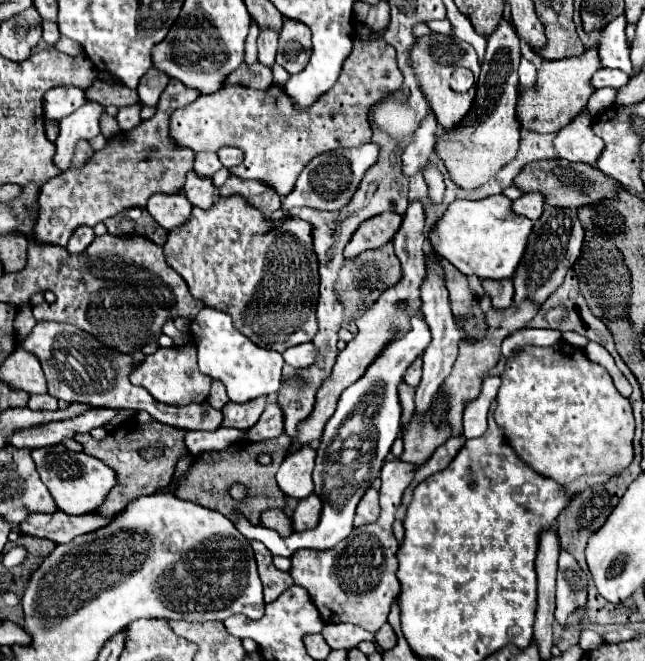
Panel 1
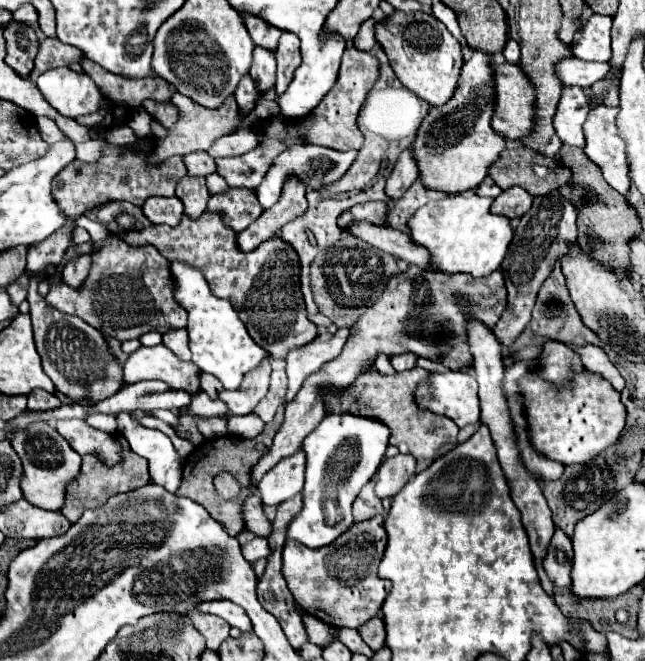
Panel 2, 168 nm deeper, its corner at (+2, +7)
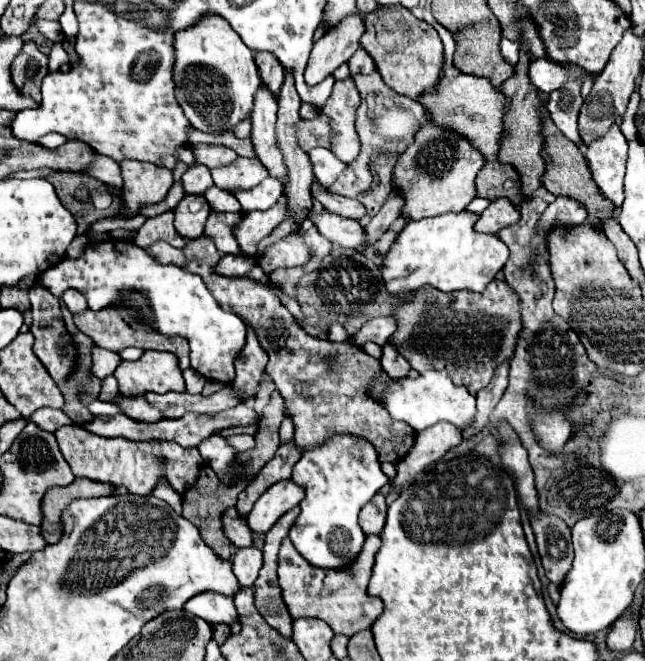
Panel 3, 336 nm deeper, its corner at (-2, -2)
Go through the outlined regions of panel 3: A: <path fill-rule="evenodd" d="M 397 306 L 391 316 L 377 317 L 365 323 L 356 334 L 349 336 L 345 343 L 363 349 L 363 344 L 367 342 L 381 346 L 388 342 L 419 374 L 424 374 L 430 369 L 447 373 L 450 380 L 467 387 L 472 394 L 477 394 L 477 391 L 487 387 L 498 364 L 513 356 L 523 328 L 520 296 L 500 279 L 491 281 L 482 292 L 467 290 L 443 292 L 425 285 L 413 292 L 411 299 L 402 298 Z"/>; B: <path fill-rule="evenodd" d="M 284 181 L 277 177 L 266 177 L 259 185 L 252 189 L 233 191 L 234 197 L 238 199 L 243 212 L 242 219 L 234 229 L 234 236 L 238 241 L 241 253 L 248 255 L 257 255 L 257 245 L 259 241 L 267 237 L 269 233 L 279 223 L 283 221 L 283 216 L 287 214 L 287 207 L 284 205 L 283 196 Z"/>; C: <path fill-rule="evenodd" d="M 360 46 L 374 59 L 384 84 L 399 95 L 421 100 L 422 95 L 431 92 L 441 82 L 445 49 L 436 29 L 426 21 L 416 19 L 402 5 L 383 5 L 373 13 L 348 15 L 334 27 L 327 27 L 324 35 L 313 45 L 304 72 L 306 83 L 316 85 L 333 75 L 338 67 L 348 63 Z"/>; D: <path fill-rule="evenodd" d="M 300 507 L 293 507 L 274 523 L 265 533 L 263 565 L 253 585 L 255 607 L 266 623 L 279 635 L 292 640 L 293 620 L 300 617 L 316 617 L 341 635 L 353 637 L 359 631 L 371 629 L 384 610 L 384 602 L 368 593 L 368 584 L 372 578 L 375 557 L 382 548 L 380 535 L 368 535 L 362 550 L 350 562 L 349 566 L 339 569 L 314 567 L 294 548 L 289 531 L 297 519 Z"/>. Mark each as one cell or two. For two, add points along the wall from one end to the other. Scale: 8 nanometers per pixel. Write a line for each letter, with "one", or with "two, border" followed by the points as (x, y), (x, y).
A: two, border (391, 316), (394, 319), (395, 329), (387, 341)
B: two, border (282, 201), (276, 202), (266, 210), (243, 212)
C: two, border (363, 16), (365, 31), (359, 38), (361, 45)
D: two, border (288, 536), (281, 541), (278, 549), (276, 574), (281, 596), (289, 615), (293, 619)

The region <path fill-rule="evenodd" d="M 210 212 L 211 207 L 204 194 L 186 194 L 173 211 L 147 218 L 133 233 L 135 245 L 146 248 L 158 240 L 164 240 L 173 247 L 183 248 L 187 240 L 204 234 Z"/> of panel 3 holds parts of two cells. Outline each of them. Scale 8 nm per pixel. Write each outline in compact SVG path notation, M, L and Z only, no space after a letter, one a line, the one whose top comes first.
M186 194L173 209L174 227L186 241L201 237L210 212L211 207L204 194Z
M166 211L161 215L147 218L140 229L133 233L135 245L146 248L158 240L164 240L173 247L183 248L186 240L174 227L174 218L173 211Z

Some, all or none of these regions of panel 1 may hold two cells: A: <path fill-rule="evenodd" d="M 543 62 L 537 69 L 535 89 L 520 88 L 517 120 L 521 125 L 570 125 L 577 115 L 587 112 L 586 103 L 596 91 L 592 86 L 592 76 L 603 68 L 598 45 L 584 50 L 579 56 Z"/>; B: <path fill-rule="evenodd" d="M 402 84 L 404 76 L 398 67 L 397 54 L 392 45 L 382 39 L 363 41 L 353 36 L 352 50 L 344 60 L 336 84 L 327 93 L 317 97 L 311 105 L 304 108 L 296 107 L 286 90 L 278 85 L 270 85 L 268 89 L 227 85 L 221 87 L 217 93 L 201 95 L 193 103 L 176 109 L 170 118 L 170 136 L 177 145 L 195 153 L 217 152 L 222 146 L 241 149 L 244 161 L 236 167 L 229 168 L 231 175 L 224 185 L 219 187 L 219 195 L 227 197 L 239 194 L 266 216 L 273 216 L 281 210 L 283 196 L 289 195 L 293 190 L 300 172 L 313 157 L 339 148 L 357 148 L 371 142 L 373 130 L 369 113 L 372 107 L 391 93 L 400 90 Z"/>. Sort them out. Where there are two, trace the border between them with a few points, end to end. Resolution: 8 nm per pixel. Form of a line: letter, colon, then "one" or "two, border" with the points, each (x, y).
A: one
B: two, border (231, 174), (242, 179), (262, 180), (282, 196)

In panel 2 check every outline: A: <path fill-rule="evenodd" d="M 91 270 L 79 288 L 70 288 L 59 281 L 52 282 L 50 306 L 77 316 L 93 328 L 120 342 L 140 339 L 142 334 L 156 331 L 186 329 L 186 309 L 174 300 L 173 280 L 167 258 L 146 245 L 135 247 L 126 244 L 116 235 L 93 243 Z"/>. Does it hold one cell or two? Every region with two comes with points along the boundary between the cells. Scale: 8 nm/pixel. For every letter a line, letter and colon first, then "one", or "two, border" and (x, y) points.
A: one

